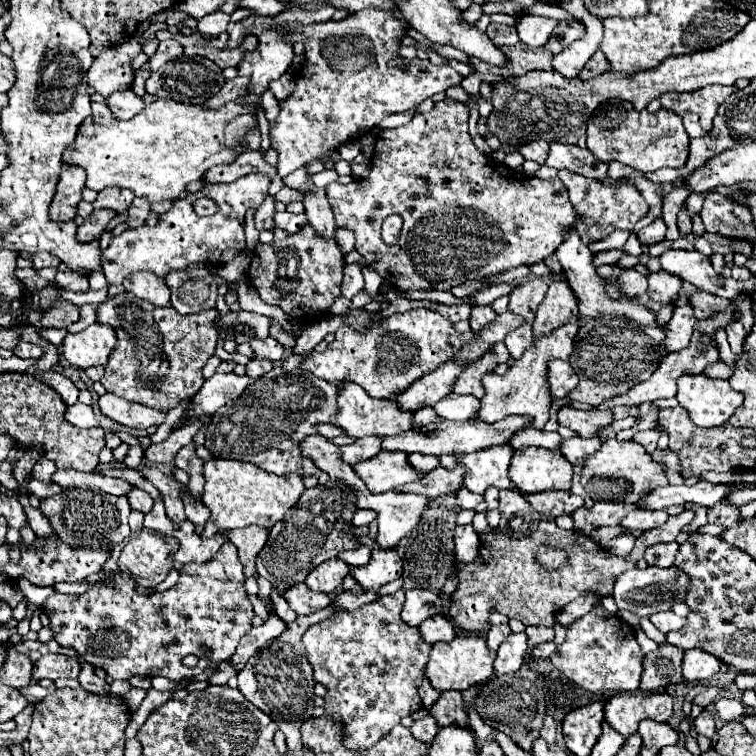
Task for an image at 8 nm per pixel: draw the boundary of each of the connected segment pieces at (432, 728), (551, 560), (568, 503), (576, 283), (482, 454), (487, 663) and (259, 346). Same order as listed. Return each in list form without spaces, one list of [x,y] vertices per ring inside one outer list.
[[[427,715],[427,717],[423,717],[423,719],[417,719],[417,721],[411,725],[413,737],[419,739],[419,741],[423,741],[423,743],[431,743],[431,741],[435,739],[437,731],[439,731],[439,727],[437,727],[437,723],[433,721],[431,715]]]
[[[541,545],[537,551],[535,551],[535,561],[545,567],[547,571],[555,571],[559,569],[561,565],[567,563],[567,553],[563,549],[553,549],[553,547],[547,547],[547,545]]]
[[[547,491],[547,493],[533,493],[533,497],[525,497],[535,511],[541,515],[557,517],[557,515],[571,515],[575,509],[583,507],[583,499],[569,493],[561,491]]]
[[[569,229],[569,233],[565,235],[563,243],[557,247],[555,251],[563,271],[565,271],[565,277],[573,289],[573,293],[577,295],[577,301],[579,301],[579,311],[583,315],[589,315],[589,317],[597,317],[597,315],[611,315],[611,317],[625,317],[625,319],[631,319],[631,321],[637,321],[641,325],[653,325],[653,327],[659,327],[655,323],[655,313],[637,305],[633,299],[625,299],[625,297],[619,297],[619,301],[613,301],[605,295],[605,285],[603,285],[603,279],[595,273],[595,265],[593,265],[593,253],[587,249],[587,245],[581,241],[581,237],[577,235],[575,229]]]
[[[495,445],[489,449],[481,449],[469,455],[453,455],[459,465],[467,467],[463,475],[463,483],[469,491],[485,495],[489,487],[497,489],[511,489],[513,483],[509,481],[509,461],[513,457],[513,449],[509,445]]]
[[[457,635],[449,643],[435,643],[429,653],[429,663],[425,669],[425,677],[429,677],[433,689],[443,691],[467,691],[477,683],[485,683],[493,675],[495,653],[487,649],[487,643],[479,635]]]
[[[265,337],[265,339],[253,339],[251,341],[251,349],[255,351],[255,355],[259,359],[269,359],[273,363],[283,359],[283,347],[277,339],[273,337]]]

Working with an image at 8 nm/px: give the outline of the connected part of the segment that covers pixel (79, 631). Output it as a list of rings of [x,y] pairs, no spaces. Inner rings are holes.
[[[229,541],[223,543],[223,547],[211,561],[203,565],[183,565],[183,569],[179,571],[179,581],[163,593],[139,595],[135,591],[135,581],[127,573],[111,575],[111,579],[115,579],[113,585],[93,587],[83,595],[51,595],[45,601],[45,615],[51,621],[51,629],[55,631],[55,641],[59,645],[75,649],[89,665],[101,667],[113,679],[129,679],[133,675],[151,679],[161,675],[171,681],[181,681],[187,677],[195,677],[207,667],[217,667],[221,661],[229,659],[235,653],[237,641],[251,629],[251,619],[255,617],[253,605],[245,593],[245,575],[241,569],[241,561],[237,561],[237,549],[233,549]],[[203,647],[207,647],[209,653],[205,653]],[[185,655],[197,655],[197,667],[185,667],[181,663]]]

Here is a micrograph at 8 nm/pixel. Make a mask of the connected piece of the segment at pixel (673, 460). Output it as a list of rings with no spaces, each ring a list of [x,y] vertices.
[[[665,449],[665,451],[655,451],[652,454],[652,458],[664,466],[670,485],[681,485],[684,483],[684,478],[679,473],[680,465],[678,455],[671,453],[669,449]]]

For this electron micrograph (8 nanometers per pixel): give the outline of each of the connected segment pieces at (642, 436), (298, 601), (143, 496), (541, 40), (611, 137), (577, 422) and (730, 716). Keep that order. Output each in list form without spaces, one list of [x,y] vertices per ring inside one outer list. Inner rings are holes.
[[[653,429],[653,431],[639,431],[633,435],[633,441],[643,445],[647,449],[647,453],[651,455],[655,449],[657,449],[657,441],[659,441],[659,433]]]
[[[305,583],[301,585],[293,585],[293,589],[287,589],[283,593],[283,599],[289,603],[289,607],[297,613],[297,615],[309,615],[313,611],[325,609],[331,599],[325,593],[313,593],[309,591],[309,587]]]
[[[133,487],[129,493],[127,493],[127,499],[129,499],[129,503],[131,503],[131,507],[133,509],[139,509],[139,511],[143,511],[143,513],[149,513],[149,509],[153,507],[151,503],[151,497],[145,493],[145,491],[141,491],[139,487]]]
[[[525,15],[517,23],[517,33],[523,43],[527,43],[531,47],[543,47],[547,43],[547,39],[551,37],[557,23],[559,23],[557,19],[549,19],[549,17],[541,17],[541,15]]]
[[[605,101],[593,111],[587,123],[587,149],[603,163],[621,161],[637,171],[651,173],[663,167],[683,167],[689,155],[689,135],[683,129],[681,117],[673,111],[635,111],[627,101]]]
[[[571,407],[559,409],[559,425],[573,429],[581,437],[597,437],[601,429],[613,423],[613,411],[609,409],[591,409],[591,411],[577,411]]]
[[[717,699],[713,703],[713,711],[723,721],[739,721],[745,717],[743,703],[739,703],[735,699]]]

